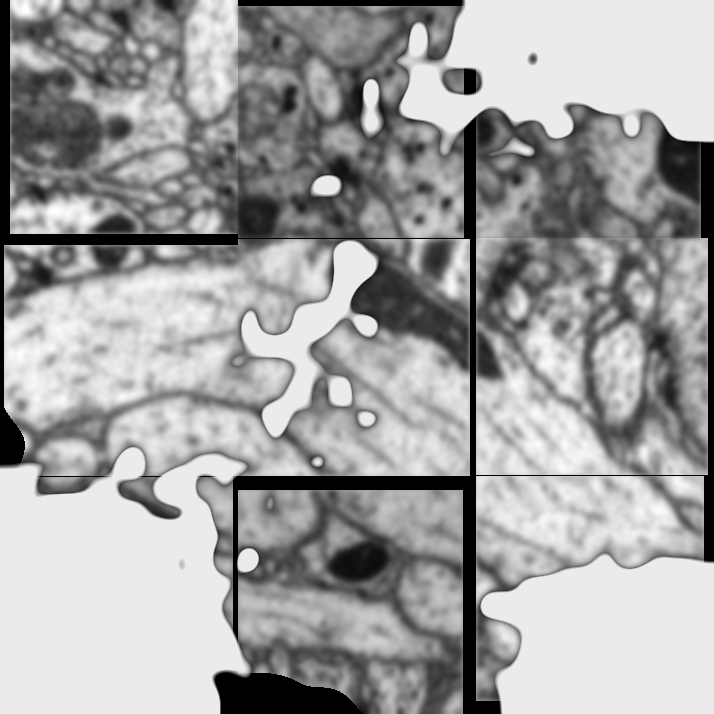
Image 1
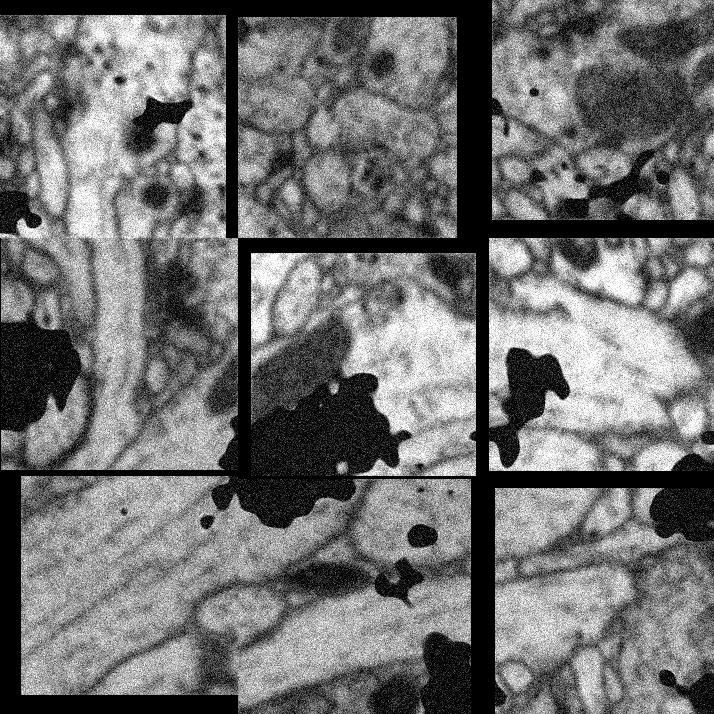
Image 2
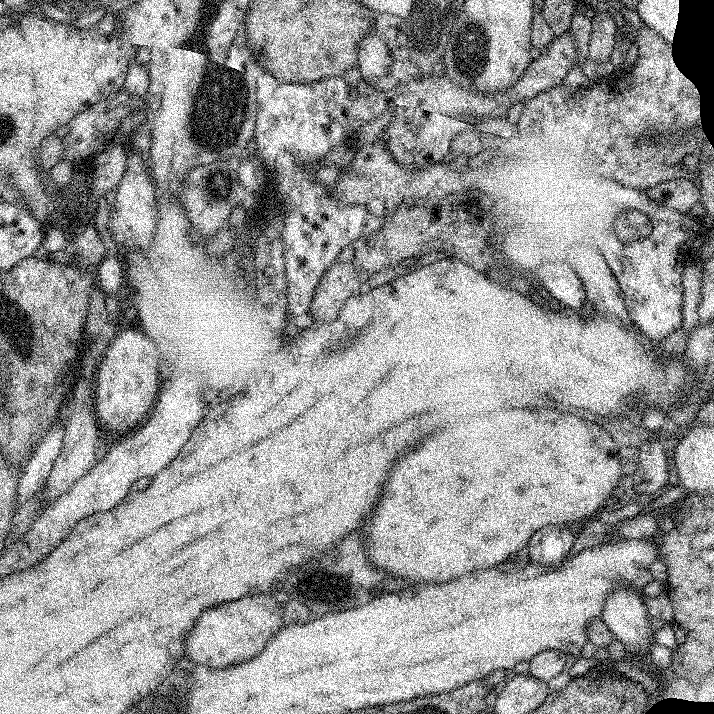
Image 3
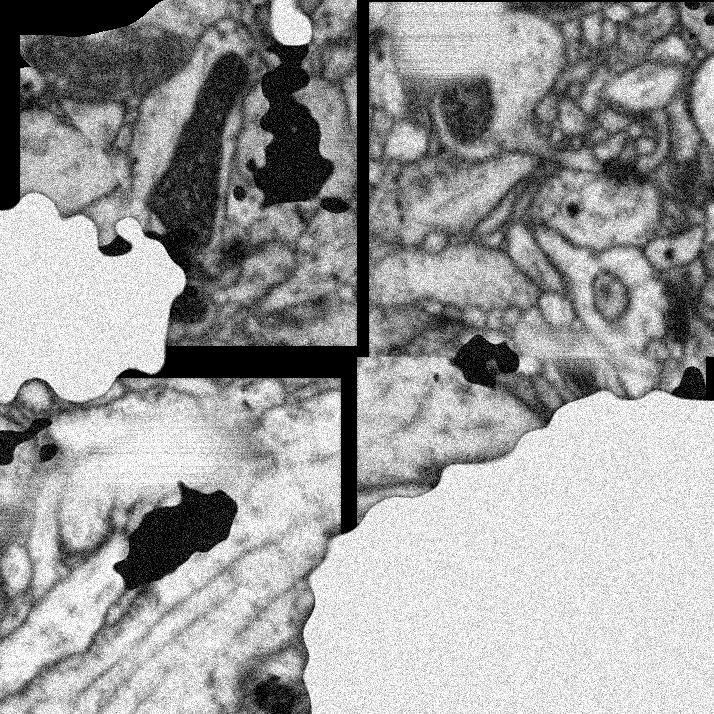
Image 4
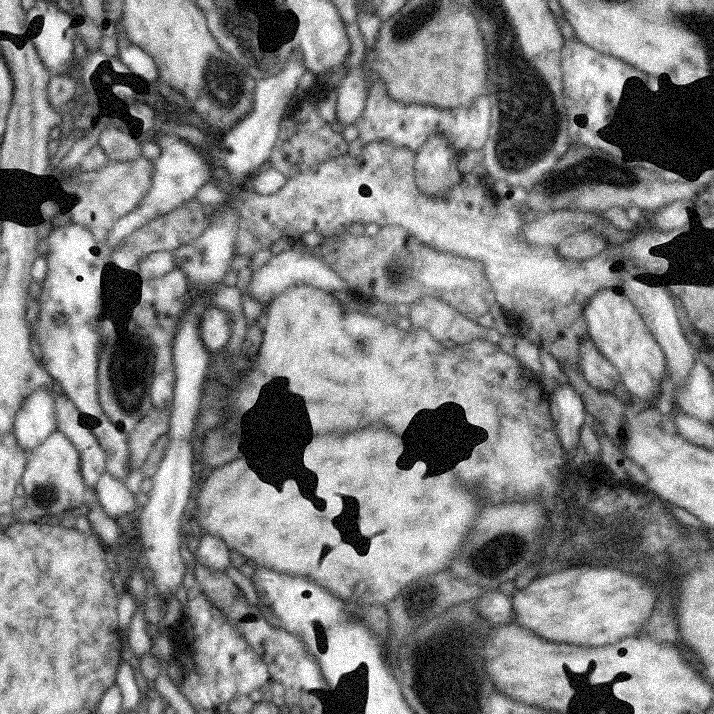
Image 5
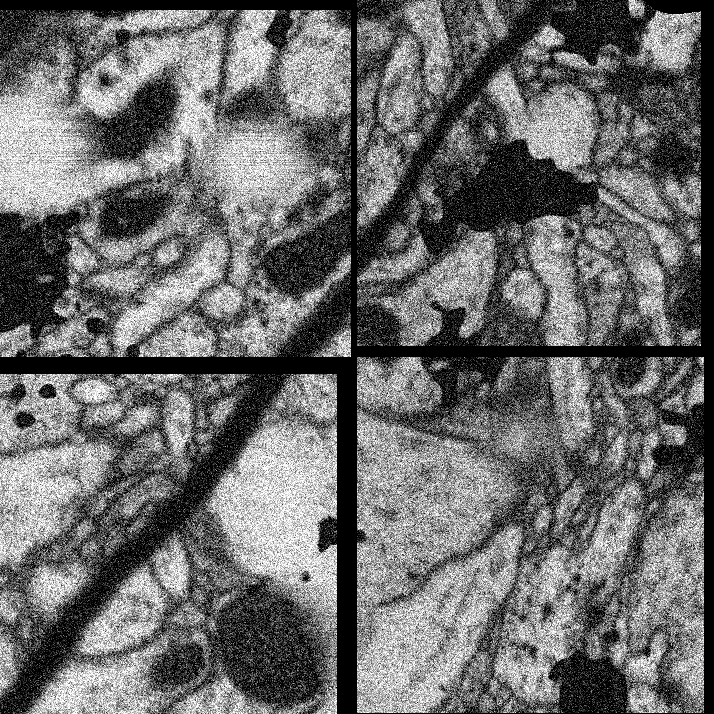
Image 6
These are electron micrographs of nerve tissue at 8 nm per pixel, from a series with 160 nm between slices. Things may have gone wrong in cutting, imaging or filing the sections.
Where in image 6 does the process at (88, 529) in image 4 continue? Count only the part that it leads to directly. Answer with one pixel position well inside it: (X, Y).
(176, 352)

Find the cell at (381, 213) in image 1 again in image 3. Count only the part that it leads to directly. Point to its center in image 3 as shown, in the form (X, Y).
(339, 285)

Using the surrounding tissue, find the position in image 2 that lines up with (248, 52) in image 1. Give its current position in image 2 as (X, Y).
(350, 71)

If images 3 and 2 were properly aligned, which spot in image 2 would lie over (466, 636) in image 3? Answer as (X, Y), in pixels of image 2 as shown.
(432, 613)

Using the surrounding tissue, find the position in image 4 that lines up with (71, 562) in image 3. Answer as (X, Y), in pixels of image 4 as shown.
(32, 712)

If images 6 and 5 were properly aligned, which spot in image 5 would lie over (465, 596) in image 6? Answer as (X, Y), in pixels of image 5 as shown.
(298, 602)

